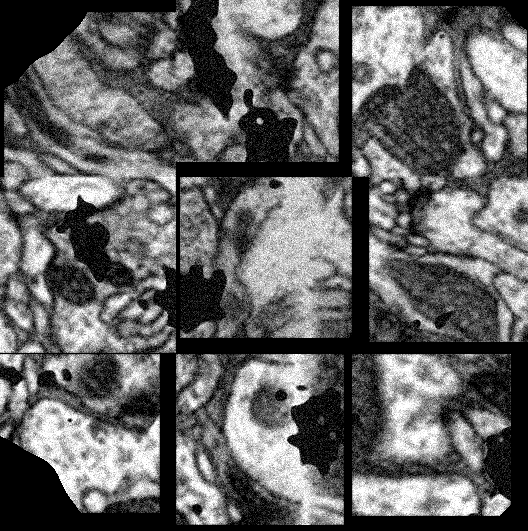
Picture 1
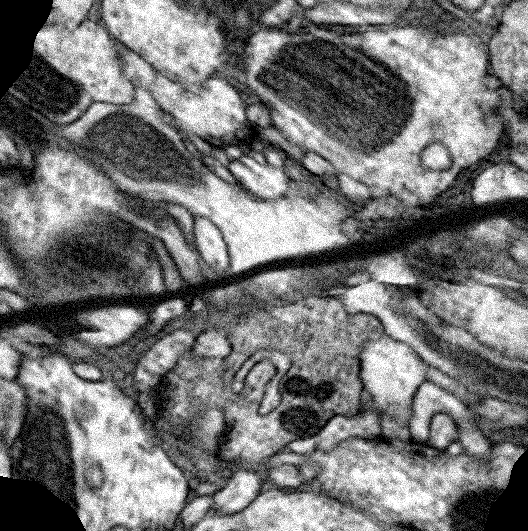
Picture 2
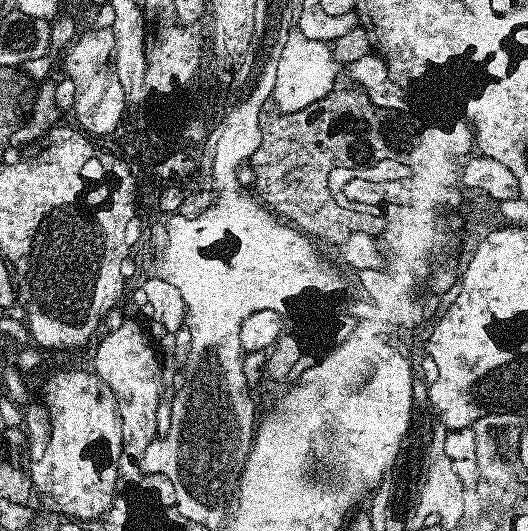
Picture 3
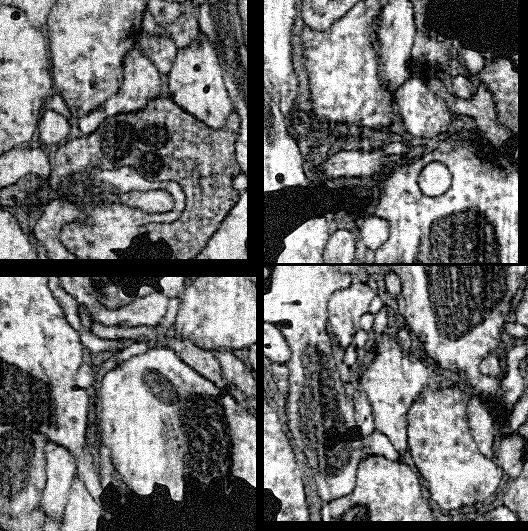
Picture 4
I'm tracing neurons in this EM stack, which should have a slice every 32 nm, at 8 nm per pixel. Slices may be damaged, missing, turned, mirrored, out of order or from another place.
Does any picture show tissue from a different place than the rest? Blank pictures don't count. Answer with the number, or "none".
none

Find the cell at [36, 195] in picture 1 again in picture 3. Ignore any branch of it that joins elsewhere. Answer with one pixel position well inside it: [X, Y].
[304, 73]

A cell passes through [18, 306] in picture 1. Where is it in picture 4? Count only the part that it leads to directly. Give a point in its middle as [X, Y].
[53, 129]

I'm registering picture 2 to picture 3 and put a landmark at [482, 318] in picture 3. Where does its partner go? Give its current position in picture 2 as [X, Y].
[119, 451]

